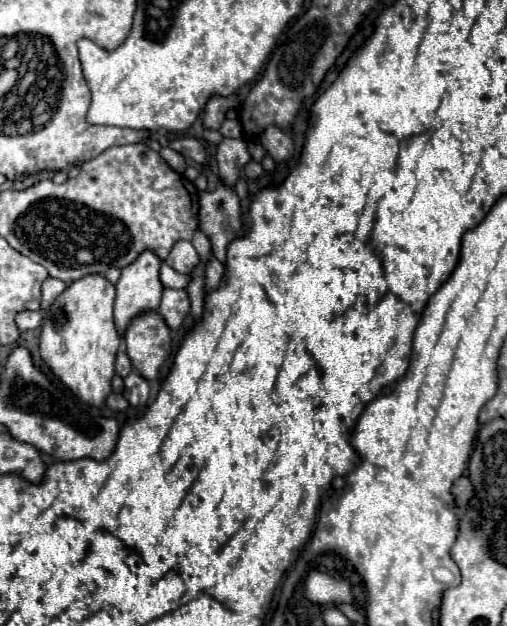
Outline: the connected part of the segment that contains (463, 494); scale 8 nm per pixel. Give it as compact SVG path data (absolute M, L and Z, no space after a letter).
M460 477L454 485L452 485L452 495L456 499L458 507L464 507L468 503L468 499L472 497L472 483L468 477Z

